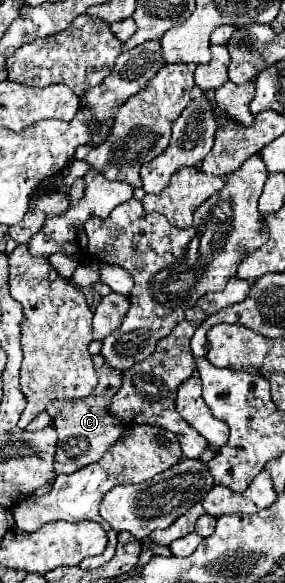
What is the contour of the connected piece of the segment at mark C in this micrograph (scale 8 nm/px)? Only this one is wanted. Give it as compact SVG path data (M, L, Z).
M99 355L93 357L93 363L95 363L98 383L97 387L93 389L93 393L85 401L73 401L73 403L61 401L61 403L51 403L47 407L47 413L53 417L53 425L59 433L59 447L57 447L57 455L55 455L55 473L73 473L85 465L99 461L107 453L107 449L125 431L121 419L117 419L109 411L109 403L111 403L113 395L117 393L117 387L121 387L123 373L117 371L115 367L109 367L109 363L105 363L105 359L101 359Z

